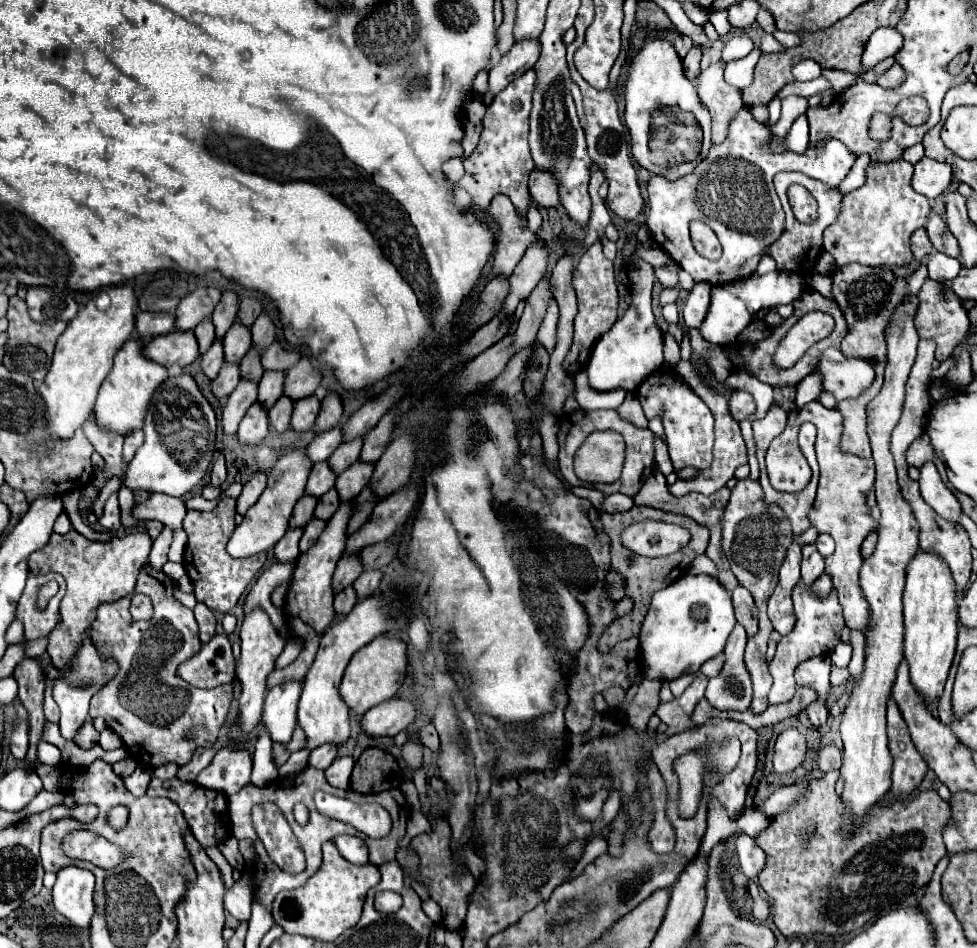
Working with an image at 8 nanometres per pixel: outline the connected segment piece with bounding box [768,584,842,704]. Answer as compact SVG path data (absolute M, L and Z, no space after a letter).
M798 584L792 592L792 600L794 600L794 612L796 612L796 626L792 628L790 634L782 636L782 640L778 642L776 648L776 656L770 662L770 674L774 678L772 690L768 694L768 704L784 704L790 702L794 696L794 668L814 656L822 656L828 654L838 642L840 642L840 628L842 628L842 608L838 604L836 592L830 594L830 598L820 600L814 594L810 594L810 590L802 584Z

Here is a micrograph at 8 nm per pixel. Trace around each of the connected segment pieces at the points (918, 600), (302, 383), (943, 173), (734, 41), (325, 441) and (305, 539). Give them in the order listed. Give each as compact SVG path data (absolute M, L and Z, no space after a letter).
M918 550L908 564L904 588L904 658L910 666L910 682L922 698L938 700L952 666L958 634L956 586L948 566L936 554Z
M302 358L296 366L288 370L284 382L284 394L290 396L292 400L300 400L312 396L320 382L322 382L322 374L312 366L308 358Z
M922 158L914 166L912 188L930 200L944 194L948 190L950 182L952 182L952 168L948 164L936 162L932 158Z
M746 32L740 34L732 34L730 38L726 38L724 42L724 50L722 50L722 60L732 62L732 60L740 60L744 56L748 56L754 48L752 38Z
M338 424L338 428L332 428L328 432L322 432L320 436L316 436L310 446L308 446L308 456L312 462L322 462L322 460L328 460L330 454L342 444L342 438L344 438L344 432L342 432L342 426Z
M312 518L306 528L304 528L304 534L302 534L302 540L300 540L300 552L306 552L316 540L318 536L322 534L322 530L326 528L326 522L320 520L320 518Z

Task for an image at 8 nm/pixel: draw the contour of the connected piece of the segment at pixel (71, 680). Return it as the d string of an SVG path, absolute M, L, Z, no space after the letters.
M90 630L82 634L82 640L78 644L78 650L74 654L74 658L70 660L70 666L60 668L58 676L52 678L52 696L56 700L56 704L60 706L60 732L66 740L74 740L74 734L78 732L78 728L88 720L88 706L90 700L96 692L100 692L100 688L104 688L104 684L112 682L116 678L118 672L118 664L112 658L102 658L96 644L92 644L92 636Z

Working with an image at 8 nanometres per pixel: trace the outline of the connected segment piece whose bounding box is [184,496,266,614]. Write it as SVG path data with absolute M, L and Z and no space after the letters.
M224 496L212 512L188 510L184 518L184 530L188 534L188 544L184 552L184 568L194 582L196 598L204 602L210 610L218 610L222 614L228 614L238 604L248 584L254 580L254 576L260 572L260 568L266 562L266 552L240 558L240 560L228 556L226 544L234 530L234 514L236 514L236 498Z

